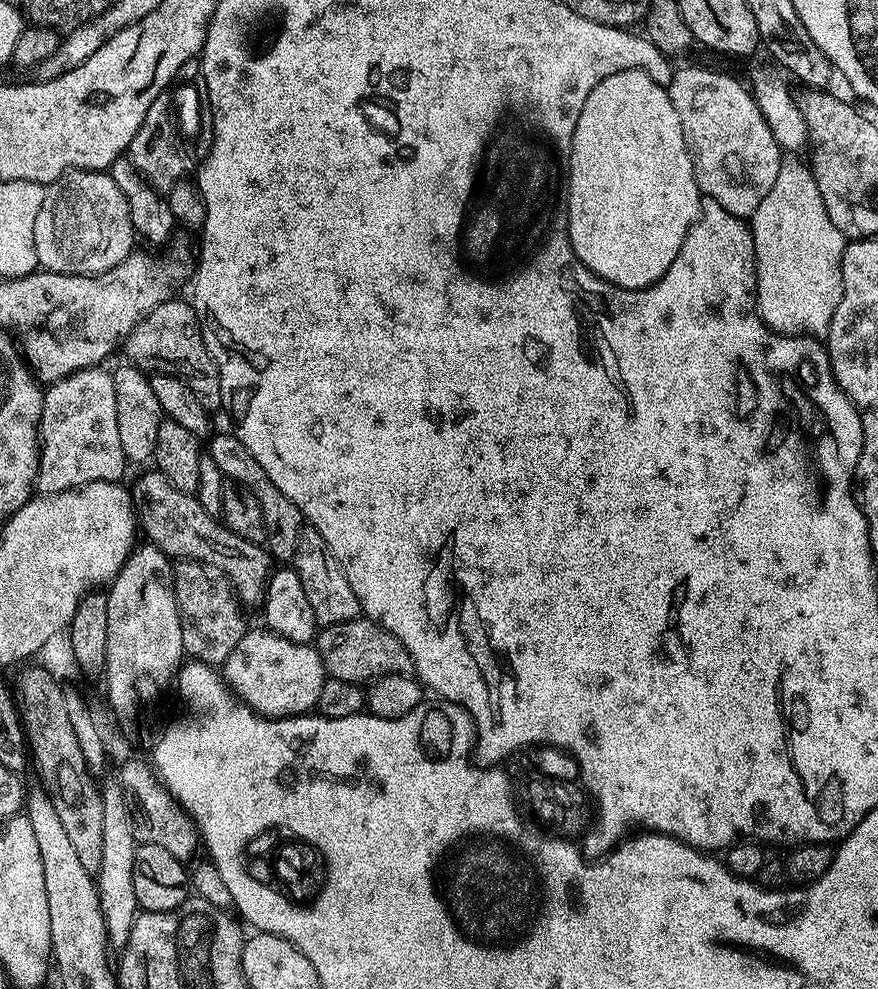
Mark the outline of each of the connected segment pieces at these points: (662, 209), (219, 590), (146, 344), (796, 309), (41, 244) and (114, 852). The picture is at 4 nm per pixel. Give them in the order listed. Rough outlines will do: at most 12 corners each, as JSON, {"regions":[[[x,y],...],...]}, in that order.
{"regions":[[[602,78],[568,241],[619,288],[670,270],[702,193],[667,87]],[[175,561],[182,646],[224,665],[246,631],[221,568]],[[165,299],[129,334],[129,361],[179,376],[208,413],[220,371],[187,299]],[[788,158],[750,217],[756,310],[824,338],[846,239]],[[107,171],[47,185],[43,271],[97,276],[133,255],[130,206]],[[118,784],[101,787],[96,888],[109,947],[122,950],[140,907],[136,839]]]}

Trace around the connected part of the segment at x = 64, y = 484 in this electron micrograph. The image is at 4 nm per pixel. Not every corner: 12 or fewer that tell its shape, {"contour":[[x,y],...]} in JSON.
{"contour":[[112,372],[47,385],[35,491],[121,479]]}

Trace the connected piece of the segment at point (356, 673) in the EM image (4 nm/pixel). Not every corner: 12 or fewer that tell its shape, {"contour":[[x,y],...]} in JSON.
{"contour":[[367,618],[320,628],[331,679],[407,676],[412,655]]}

